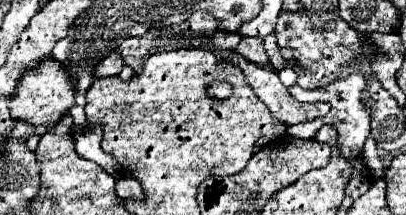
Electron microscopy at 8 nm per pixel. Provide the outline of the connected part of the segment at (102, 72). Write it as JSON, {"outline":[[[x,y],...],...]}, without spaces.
{"outline":[[[112,53],[108,59],[104,59],[102,63],[98,63],[96,75],[98,77],[106,77],[106,75],[110,75],[110,71],[112,71],[112,75],[118,75],[122,71],[122,67],[124,67],[122,57],[118,53]]]}

